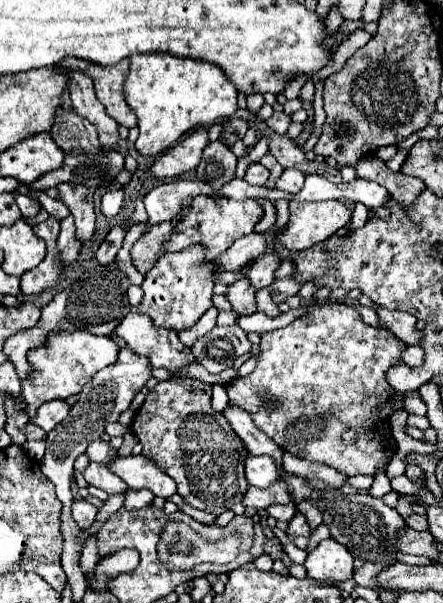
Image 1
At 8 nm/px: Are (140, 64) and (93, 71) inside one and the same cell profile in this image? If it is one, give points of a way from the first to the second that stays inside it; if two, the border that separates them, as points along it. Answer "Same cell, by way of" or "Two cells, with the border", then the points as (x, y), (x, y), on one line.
Two cells, with the border (130, 58), (130, 71), (126, 78), (124, 96), (126, 104), (129, 104), (129, 107), (137, 114), (137, 126)

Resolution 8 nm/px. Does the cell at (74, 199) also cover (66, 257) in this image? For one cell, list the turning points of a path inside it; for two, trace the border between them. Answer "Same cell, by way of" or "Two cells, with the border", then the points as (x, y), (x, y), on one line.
Two cells, with the border (70, 214), (70, 216), (74, 217), (74, 228), (76, 228), (77, 239), (81, 240), (82, 244)

